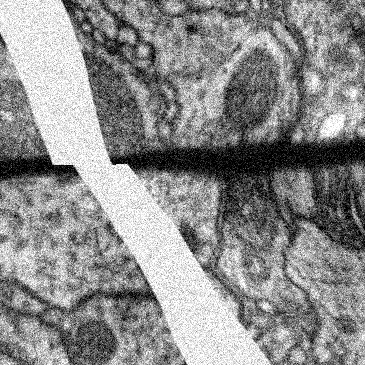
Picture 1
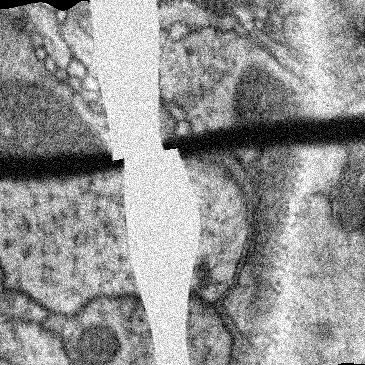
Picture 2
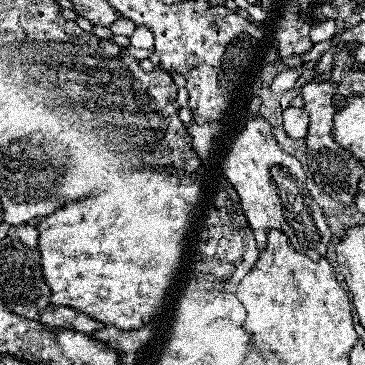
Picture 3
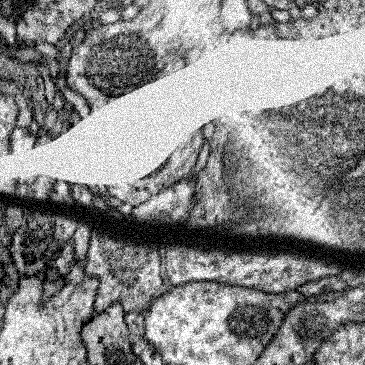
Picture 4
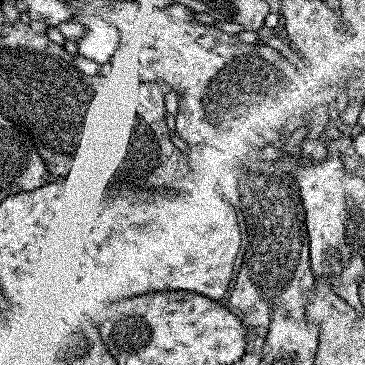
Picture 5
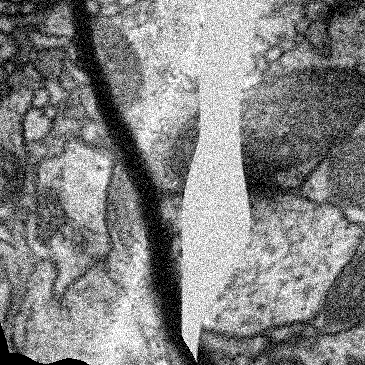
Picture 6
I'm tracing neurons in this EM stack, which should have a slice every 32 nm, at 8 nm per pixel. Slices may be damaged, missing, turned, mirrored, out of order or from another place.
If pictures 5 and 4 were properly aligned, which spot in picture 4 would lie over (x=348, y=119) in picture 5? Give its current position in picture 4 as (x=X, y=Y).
(x=44, y=116)

